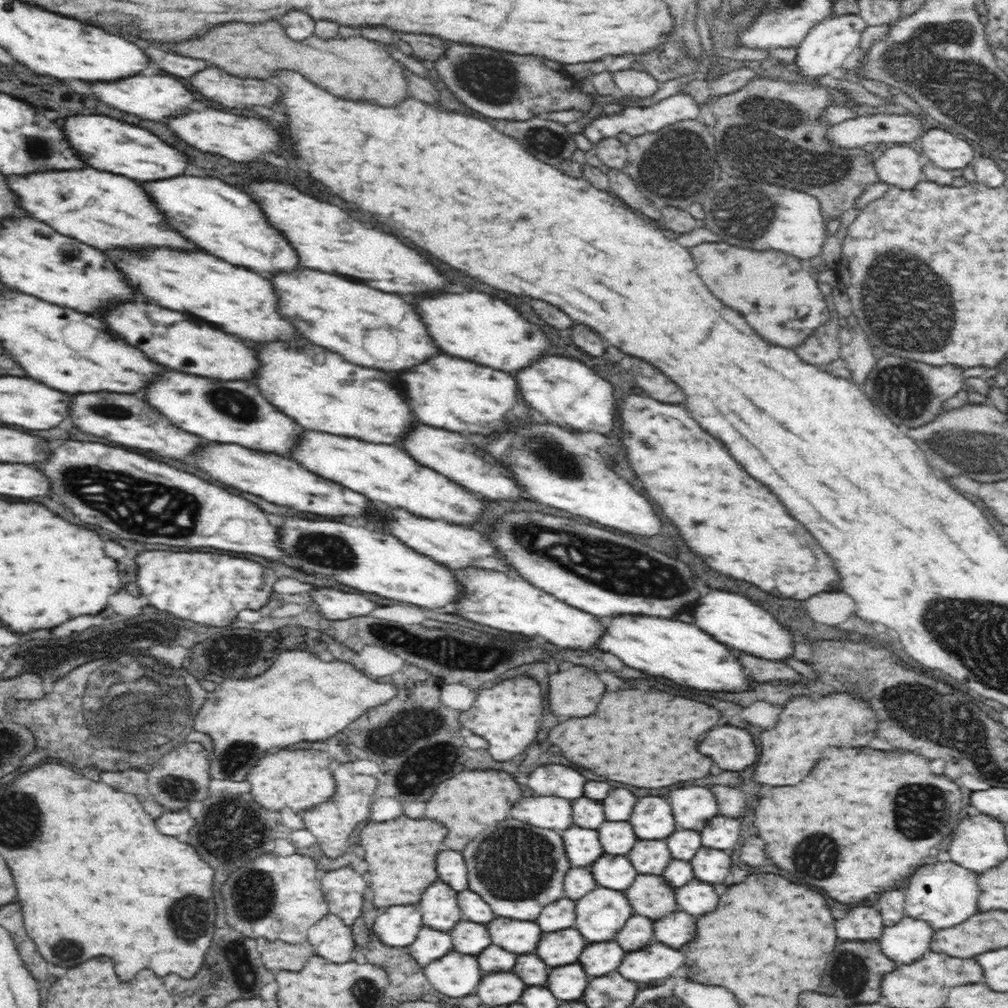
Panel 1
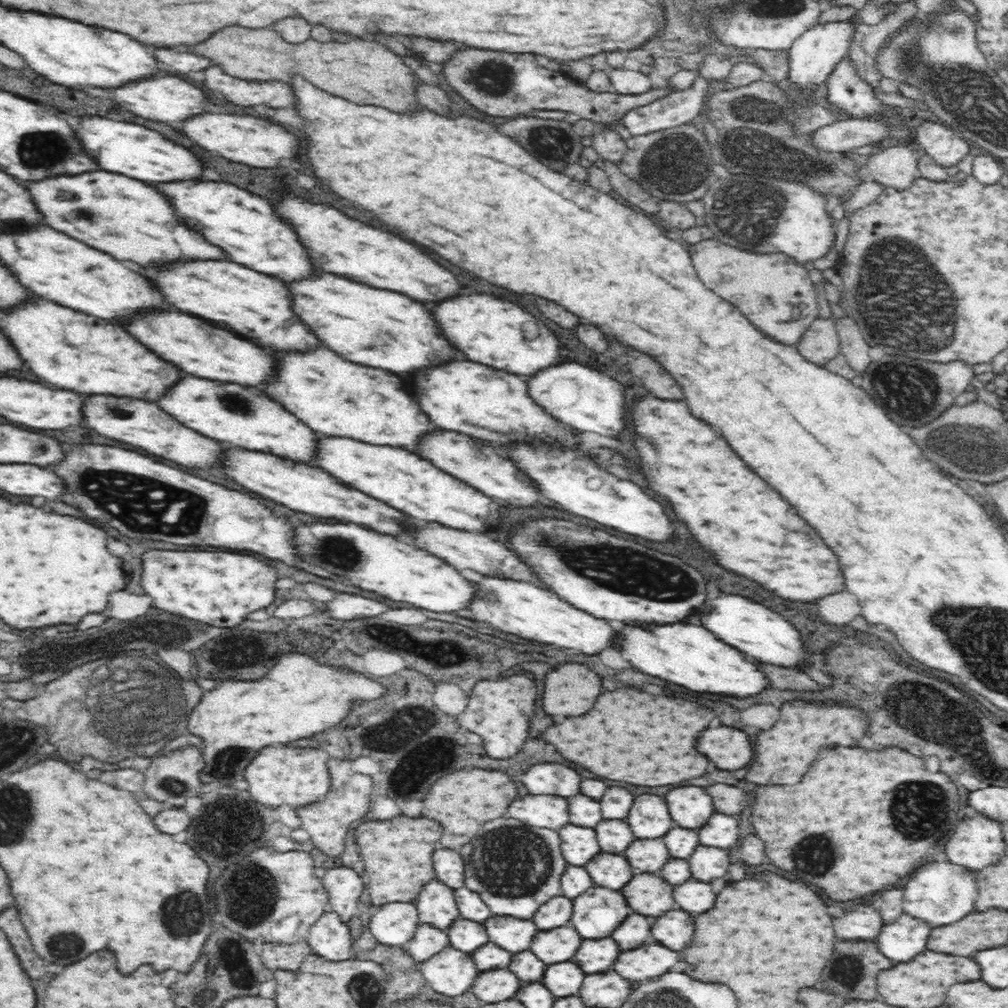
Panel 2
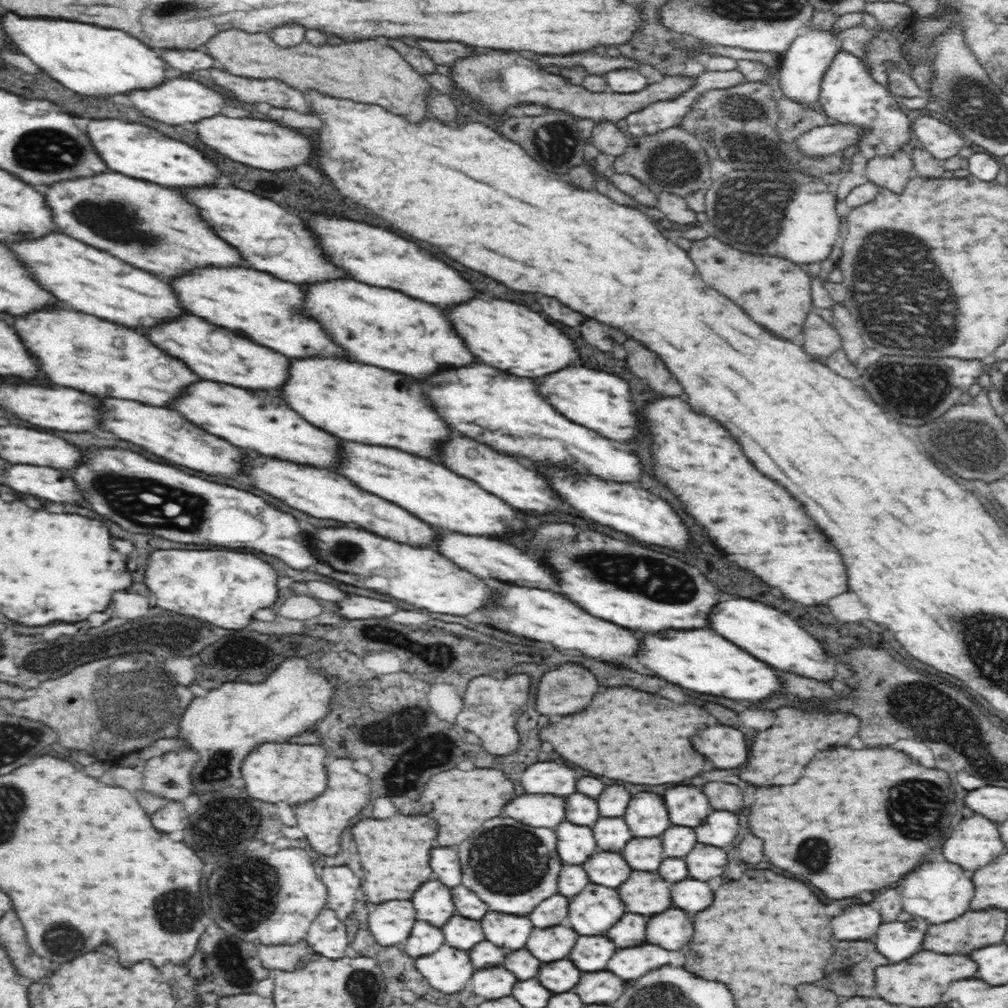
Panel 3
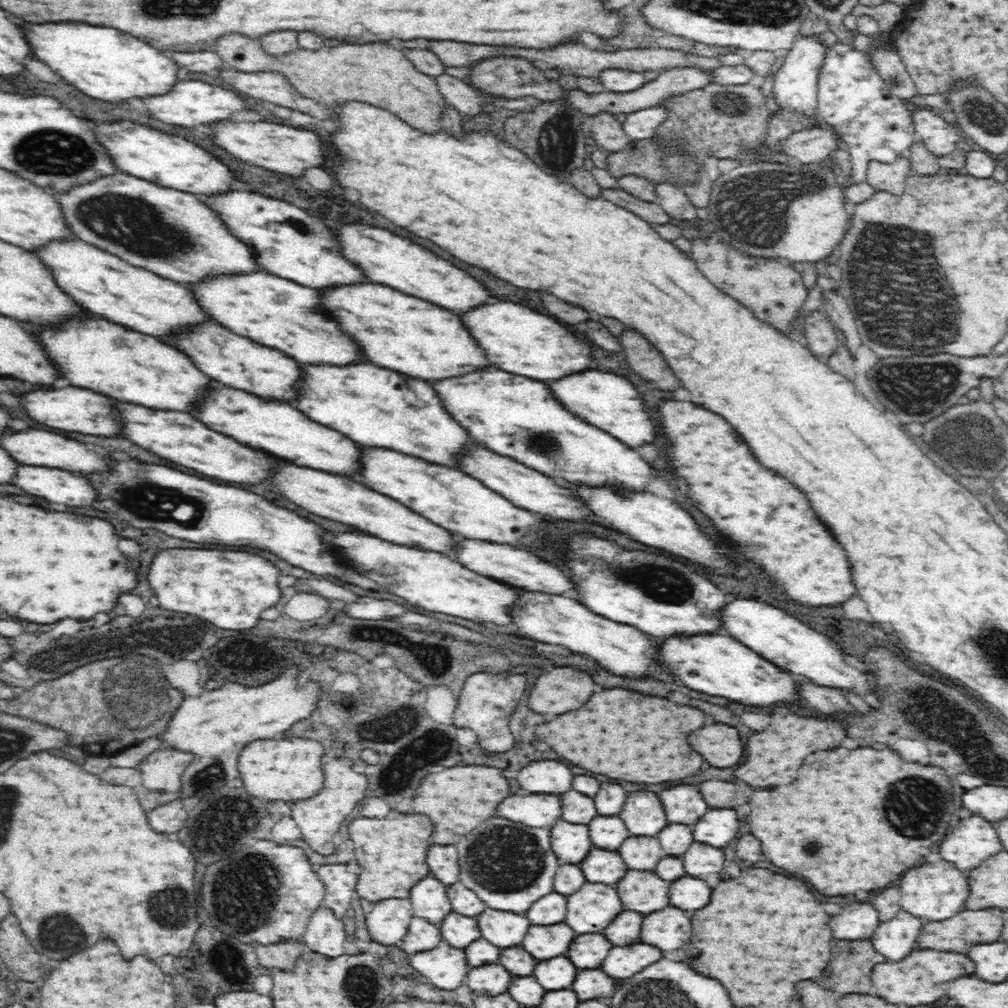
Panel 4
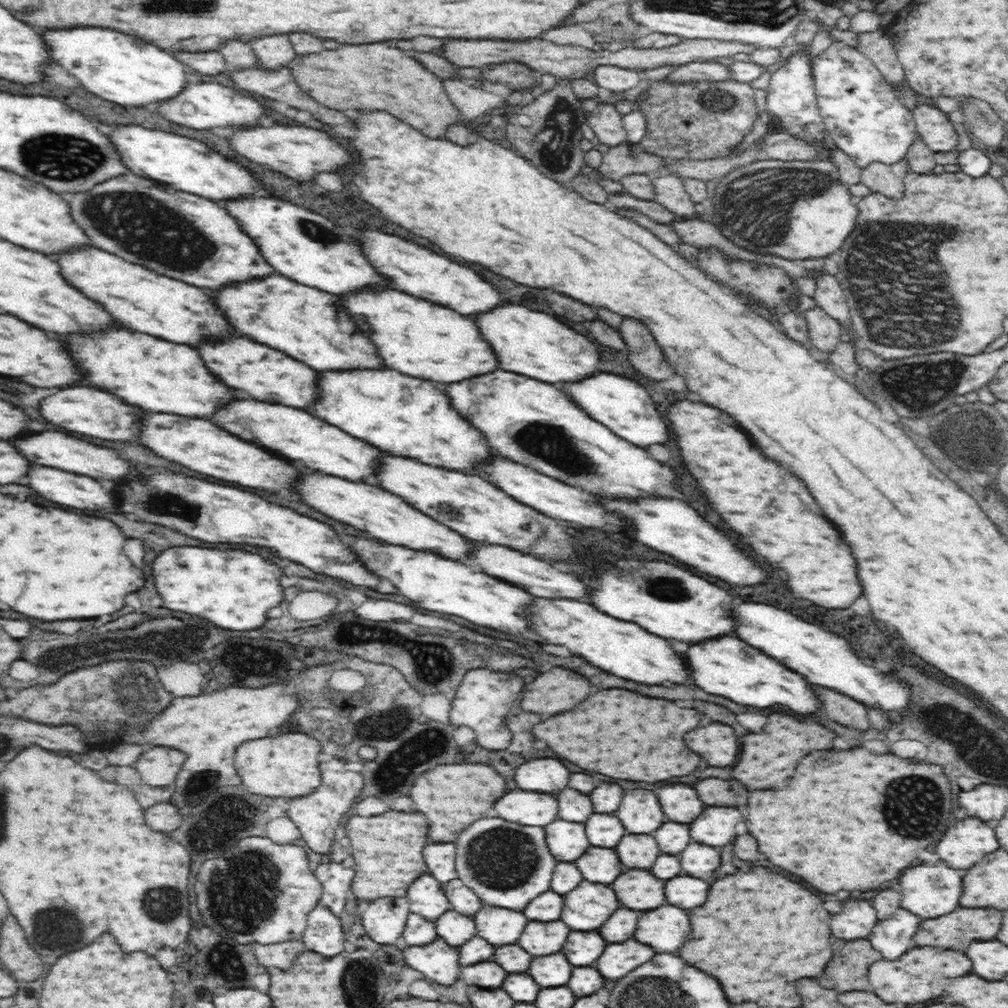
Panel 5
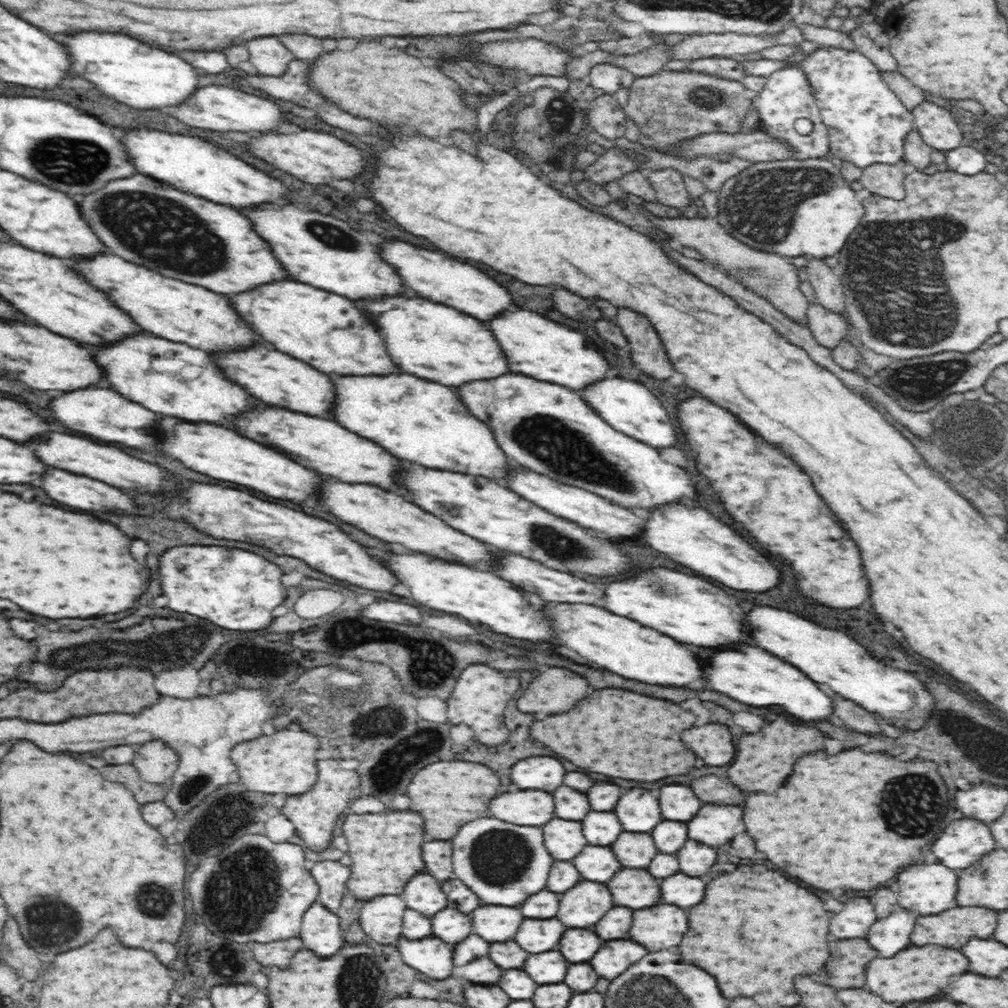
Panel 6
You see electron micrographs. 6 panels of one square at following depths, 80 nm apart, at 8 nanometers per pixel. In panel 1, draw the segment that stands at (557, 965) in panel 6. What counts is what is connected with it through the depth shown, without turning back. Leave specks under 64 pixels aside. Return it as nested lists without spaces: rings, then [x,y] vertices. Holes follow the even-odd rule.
[[[578,962],[552,968],[546,987],[561,1002],[580,1001],[589,979],[590,976],[584,972],[582,965]]]

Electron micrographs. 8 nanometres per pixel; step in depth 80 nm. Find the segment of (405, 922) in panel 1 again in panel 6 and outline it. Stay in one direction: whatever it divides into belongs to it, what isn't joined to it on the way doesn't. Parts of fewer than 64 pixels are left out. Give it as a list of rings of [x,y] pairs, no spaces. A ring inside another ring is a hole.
[[[400,895],[378,896],[361,902],[358,920],[363,931],[378,944],[396,945],[407,908]]]

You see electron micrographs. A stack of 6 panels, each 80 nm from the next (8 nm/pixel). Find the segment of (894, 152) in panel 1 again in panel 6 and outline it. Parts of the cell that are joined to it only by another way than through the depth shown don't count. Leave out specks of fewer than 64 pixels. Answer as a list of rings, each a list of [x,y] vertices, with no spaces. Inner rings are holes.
[[[874,163],[861,169],[859,181],[871,193],[896,199],[903,196],[904,176],[901,163],[894,165]]]

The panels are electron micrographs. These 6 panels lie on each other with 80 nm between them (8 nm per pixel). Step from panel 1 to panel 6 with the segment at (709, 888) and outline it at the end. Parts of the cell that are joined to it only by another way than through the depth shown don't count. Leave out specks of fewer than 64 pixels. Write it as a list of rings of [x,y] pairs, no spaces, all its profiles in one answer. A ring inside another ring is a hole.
[[[674,874],[662,880],[662,898],[666,904],[680,908],[692,908],[704,900],[706,882],[700,878],[690,878],[686,874]]]

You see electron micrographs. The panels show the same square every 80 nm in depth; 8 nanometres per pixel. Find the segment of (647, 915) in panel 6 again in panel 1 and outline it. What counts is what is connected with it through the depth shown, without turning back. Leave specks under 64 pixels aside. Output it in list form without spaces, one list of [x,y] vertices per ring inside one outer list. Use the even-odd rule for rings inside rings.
[[[674,912],[662,920],[655,921],[656,940],[680,948],[694,940],[696,936],[696,918],[686,912]]]

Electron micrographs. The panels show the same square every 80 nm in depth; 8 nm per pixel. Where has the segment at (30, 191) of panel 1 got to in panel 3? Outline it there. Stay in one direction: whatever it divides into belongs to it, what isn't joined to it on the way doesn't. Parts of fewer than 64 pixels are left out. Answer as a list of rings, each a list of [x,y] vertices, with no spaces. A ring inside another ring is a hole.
[[[102,172],[100,176],[56,182],[44,190],[44,200],[58,230],[148,272],[174,276],[194,266],[242,264],[234,248],[210,234],[196,210],[188,208],[176,192],[152,182],[140,182],[116,172]],[[104,196],[116,196],[116,202]],[[120,216],[122,224],[112,224],[120,220]]]

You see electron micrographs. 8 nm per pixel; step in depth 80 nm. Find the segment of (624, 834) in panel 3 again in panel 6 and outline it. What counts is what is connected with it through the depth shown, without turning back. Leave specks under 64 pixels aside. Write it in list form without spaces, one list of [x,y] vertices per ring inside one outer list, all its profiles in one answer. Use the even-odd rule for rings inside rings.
[[[590,812],[582,820],[588,845],[610,846],[622,834],[622,824],[614,812]]]

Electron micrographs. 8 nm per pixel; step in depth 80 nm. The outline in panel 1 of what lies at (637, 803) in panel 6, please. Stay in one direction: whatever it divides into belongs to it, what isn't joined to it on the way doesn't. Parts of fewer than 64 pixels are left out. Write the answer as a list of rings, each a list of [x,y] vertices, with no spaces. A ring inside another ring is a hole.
[[[658,796],[640,798],[630,818],[630,824],[634,826],[639,840],[643,841],[661,841],[678,830],[670,804]]]

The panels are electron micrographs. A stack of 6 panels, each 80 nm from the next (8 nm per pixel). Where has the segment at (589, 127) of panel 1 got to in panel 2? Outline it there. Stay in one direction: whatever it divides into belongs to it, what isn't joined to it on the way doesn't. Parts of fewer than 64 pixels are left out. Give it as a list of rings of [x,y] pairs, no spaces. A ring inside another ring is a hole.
[[[698,76],[695,78],[692,86],[680,91],[670,92],[650,104],[632,108],[632,110],[626,112],[622,118],[619,118],[618,121],[632,136],[650,134],[652,131],[695,122],[703,108],[704,95],[710,88],[716,87],[723,88],[723,80],[712,80],[712,82],[708,84],[701,76]]]

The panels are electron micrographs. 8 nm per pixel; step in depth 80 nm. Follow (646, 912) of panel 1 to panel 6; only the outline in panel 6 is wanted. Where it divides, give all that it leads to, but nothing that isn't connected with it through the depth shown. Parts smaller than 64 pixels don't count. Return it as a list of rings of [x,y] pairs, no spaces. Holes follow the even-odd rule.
[[[647,869],[620,870],[607,886],[614,894],[614,902],[618,906],[626,906],[632,910],[650,908],[662,900],[660,882]]]

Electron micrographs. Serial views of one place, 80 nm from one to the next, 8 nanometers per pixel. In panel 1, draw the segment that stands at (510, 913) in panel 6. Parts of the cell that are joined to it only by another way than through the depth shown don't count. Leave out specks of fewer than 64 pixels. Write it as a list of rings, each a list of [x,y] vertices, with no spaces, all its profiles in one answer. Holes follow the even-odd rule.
[[[495,917],[487,925],[492,944],[517,955],[534,953],[543,930],[536,921],[517,921]]]

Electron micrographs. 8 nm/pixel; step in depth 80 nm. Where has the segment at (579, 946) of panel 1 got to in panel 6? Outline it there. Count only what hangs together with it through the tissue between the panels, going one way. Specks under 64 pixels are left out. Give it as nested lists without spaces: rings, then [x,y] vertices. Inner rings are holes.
[[[557,918],[525,919],[514,940],[526,952],[542,954],[557,949],[566,930],[567,927]]]

